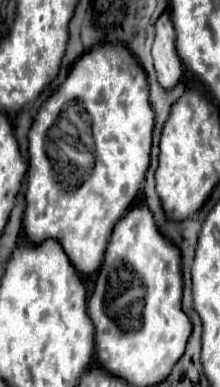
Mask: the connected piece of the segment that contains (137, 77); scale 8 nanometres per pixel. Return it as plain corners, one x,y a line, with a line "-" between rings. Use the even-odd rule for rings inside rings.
121,44
97,46
83,54
75,66
71,68
67,80
59,86
59,90
39,108
33,126
29,130
29,170
27,170
27,194
25,194
25,214
23,214
23,230
29,242
37,246
37,242
57,240
61,242
65,254
73,262
75,270
83,276
95,274
107,250
107,242
113,226
121,220
121,216
133,206
149,168
149,150
151,150
151,132
153,132
153,110
149,106
149,86
145,78
145,70
139,66
135,56
-
67,102
81,102
87,114
93,120
93,138
95,138
95,168
91,176
73,190
63,190
63,186
55,180
55,172
51,168
51,160
45,154
45,134
57,120
61,108

